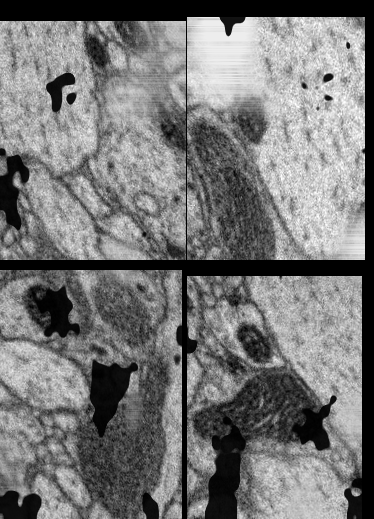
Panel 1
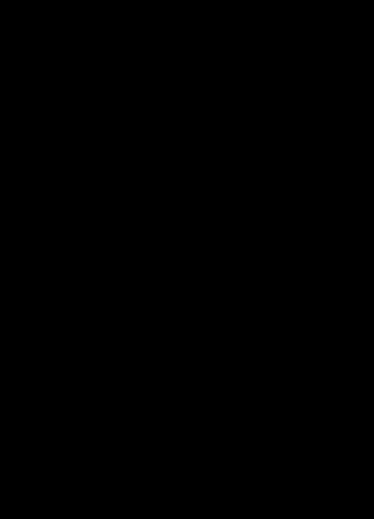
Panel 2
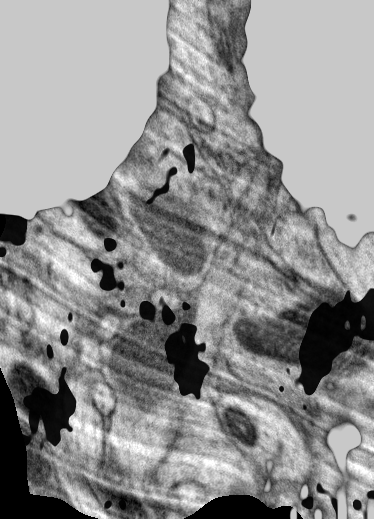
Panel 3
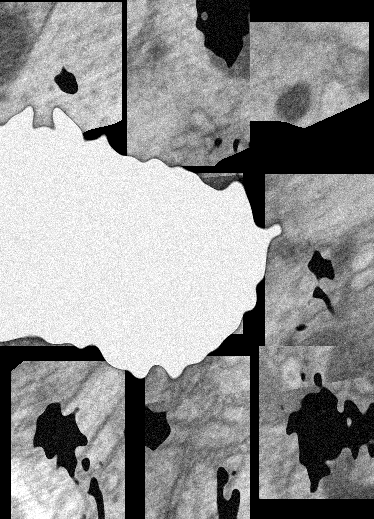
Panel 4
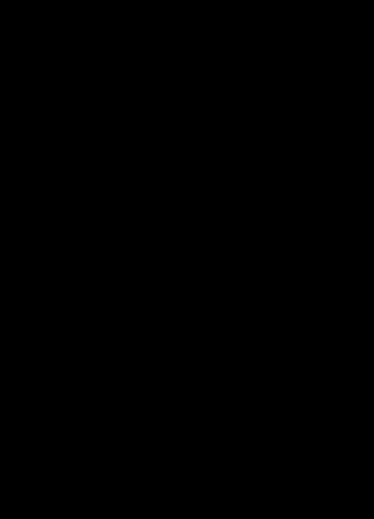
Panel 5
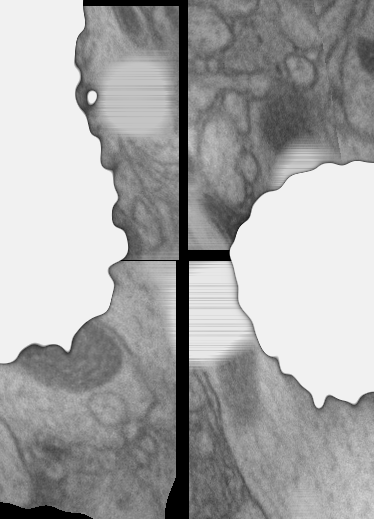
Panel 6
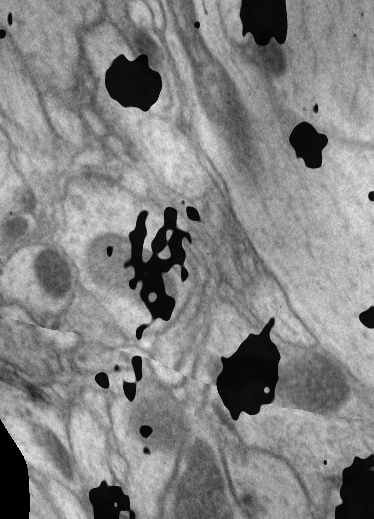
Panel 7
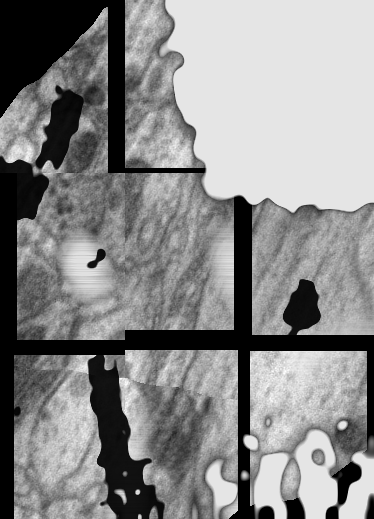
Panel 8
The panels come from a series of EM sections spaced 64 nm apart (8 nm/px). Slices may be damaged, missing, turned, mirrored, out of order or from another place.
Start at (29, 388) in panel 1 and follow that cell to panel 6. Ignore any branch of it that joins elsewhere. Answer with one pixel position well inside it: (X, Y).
(204, 31)

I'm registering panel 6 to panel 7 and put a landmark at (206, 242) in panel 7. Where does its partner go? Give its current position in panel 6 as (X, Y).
(196, 459)

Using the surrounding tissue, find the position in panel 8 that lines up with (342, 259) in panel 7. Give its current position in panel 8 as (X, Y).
(262, 392)

